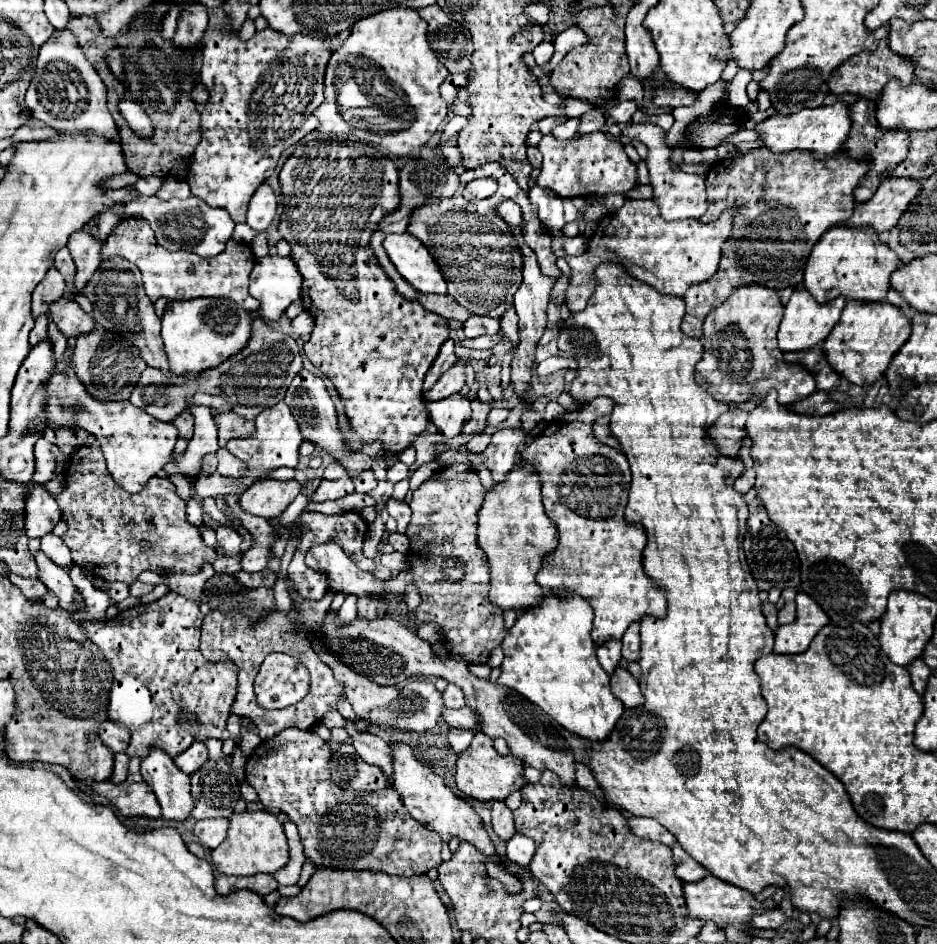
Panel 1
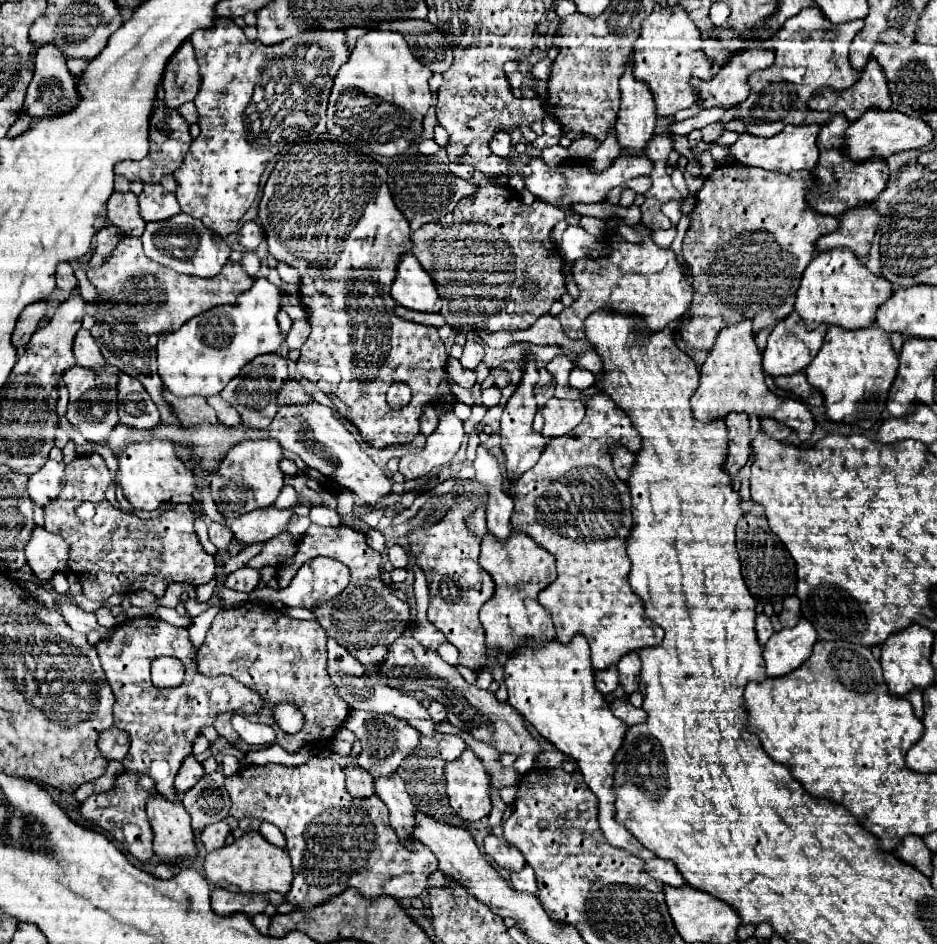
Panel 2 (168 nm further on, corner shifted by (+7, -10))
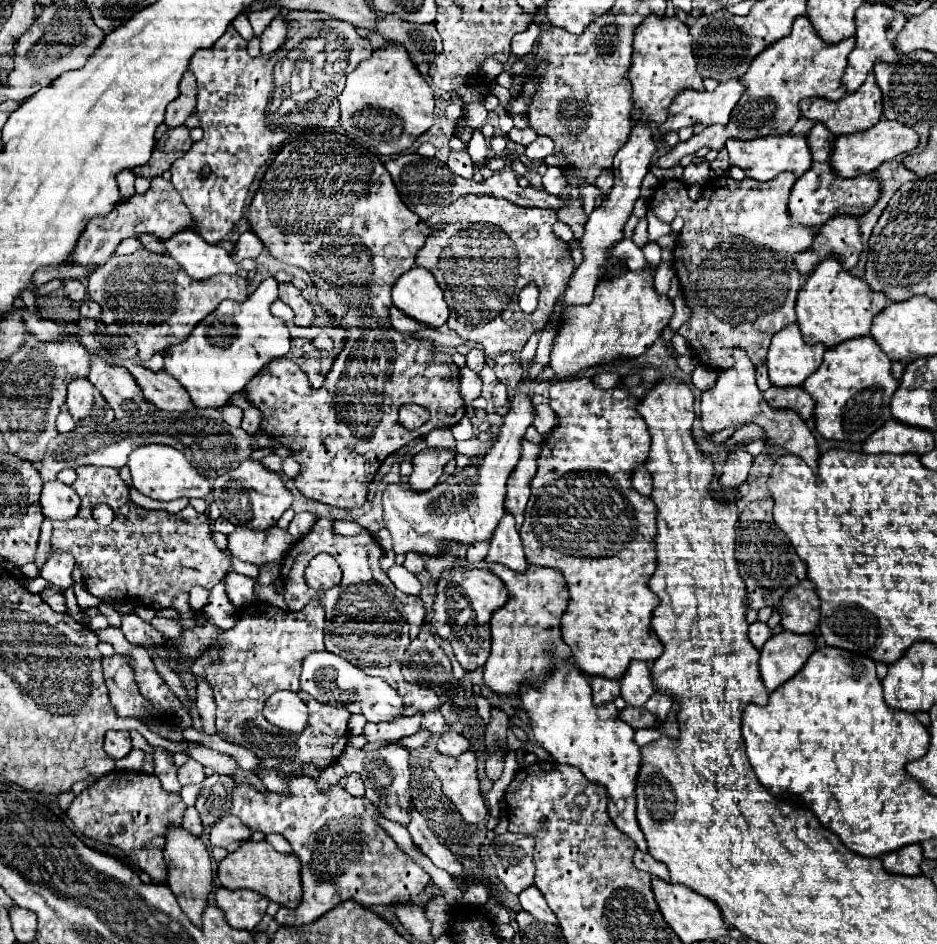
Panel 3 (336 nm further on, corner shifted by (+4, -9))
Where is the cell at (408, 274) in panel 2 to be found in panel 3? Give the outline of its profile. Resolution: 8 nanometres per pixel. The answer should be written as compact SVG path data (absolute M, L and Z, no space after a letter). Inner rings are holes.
M412 267L392 287L394 305L408 317L414 317L428 327L440 327L448 319L448 305L442 287L424 267Z

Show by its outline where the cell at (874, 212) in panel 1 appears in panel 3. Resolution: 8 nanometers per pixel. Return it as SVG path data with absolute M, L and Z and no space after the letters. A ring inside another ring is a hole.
M836 215L824 223L810 247L812 253L818 255L818 261L826 259L828 255L838 255L844 269L852 269L858 263L862 253L862 235L860 223L856 217Z

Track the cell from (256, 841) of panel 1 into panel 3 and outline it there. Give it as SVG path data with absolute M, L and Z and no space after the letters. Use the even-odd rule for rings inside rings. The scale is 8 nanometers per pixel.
M244 841L236 851L228 853L220 863L216 877L222 887L226 889L252 889L270 901L286 905L294 909L302 899L302 885L300 885L300 861L296 855L278 853L266 841Z

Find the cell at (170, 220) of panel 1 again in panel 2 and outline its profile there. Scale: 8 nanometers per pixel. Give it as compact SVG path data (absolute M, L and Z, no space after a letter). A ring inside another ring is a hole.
M177 214L177 216L173 216L173 220L147 224L141 240L143 240L145 254L151 260L155 260L167 268L173 268L179 274L187 274L187 276L213 278L221 272L221 268L227 264L227 260L231 256L231 248L225 240L221 240L219 236L213 236L213 232L209 232L201 224L201 220L195 220L187 214Z

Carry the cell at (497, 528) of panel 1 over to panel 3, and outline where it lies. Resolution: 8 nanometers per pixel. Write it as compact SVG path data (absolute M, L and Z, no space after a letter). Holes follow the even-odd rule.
M488 563L488 569L496 573L508 587L508 603L498 611L494 611L490 619L492 651L484 665L484 683L498 695L518 695L520 683L540 679L540 675L544 675L550 667L554 667L554 663L566 661L572 655L560 635L560 617L566 611L570 595L566 591L564 575L560 575L556 569L528 565L528 571L524 571L524 575L520 575L518 571L508 571L506 567L500 567L500 563Z

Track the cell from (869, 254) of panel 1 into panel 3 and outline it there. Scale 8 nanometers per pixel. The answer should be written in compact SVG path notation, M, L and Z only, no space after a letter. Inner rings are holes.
M830 257L814 267L806 283L802 285L796 301L796 315L802 337L806 343L824 343L826 347L834 347L846 339L870 335L872 319L888 305L888 299L878 291L872 291L864 279L844 271L840 261Z

